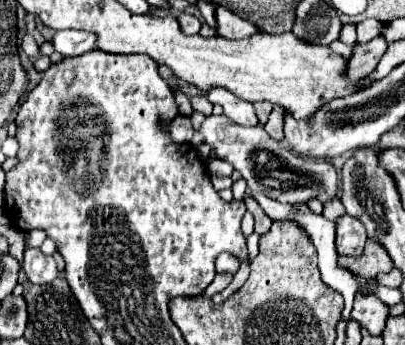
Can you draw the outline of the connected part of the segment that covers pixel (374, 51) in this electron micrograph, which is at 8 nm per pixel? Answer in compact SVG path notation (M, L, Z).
M379 35L377 39L365 43L365 45L355 45L353 57L349 59L349 75L353 75L353 79L359 79L361 75L369 75L375 71L377 63L381 61L383 53L387 51L387 41L383 35Z

